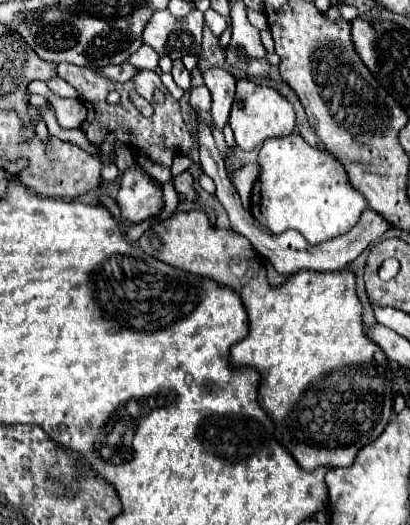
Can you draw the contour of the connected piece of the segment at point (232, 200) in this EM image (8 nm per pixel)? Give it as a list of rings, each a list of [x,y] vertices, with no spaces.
[[[197,119],[197,125],[199,125],[199,153],[201,153],[201,167],[203,171],[215,181],[217,185],[217,199],[221,201],[221,205],[225,207],[225,211],[229,213],[229,221],[231,221],[231,229],[243,237],[247,237],[253,247],[265,255],[273,267],[281,273],[281,275],[291,275],[295,271],[301,271],[301,269],[313,269],[313,271],[341,271],[341,269],[347,269],[349,263],[361,253],[367,249],[367,245],[375,243],[381,239],[383,233],[387,233],[387,229],[391,229],[393,225],[383,219],[383,215],[379,215],[377,211],[373,209],[365,209],[359,223],[351,229],[351,233],[343,235],[343,237],[337,237],[337,239],[331,239],[331,241],[325,241],[325,243],[319,243],[319,245],[307,245],[307,241],[303,239],[303,235],[299,231],[285,231],[281,235],[271,235],[267,233],[267,229],[263,229],[247,209],[243,209],[241,205],[241,199],[235,191],[235,187],[231,185],[229,177],[227,177],[227,171],[225,171],[225,161],[219,153],[219,149],[215,147],[215,141],[213,141],[213,135],[211,135],[211,127],[205,125],[201,119]]]

